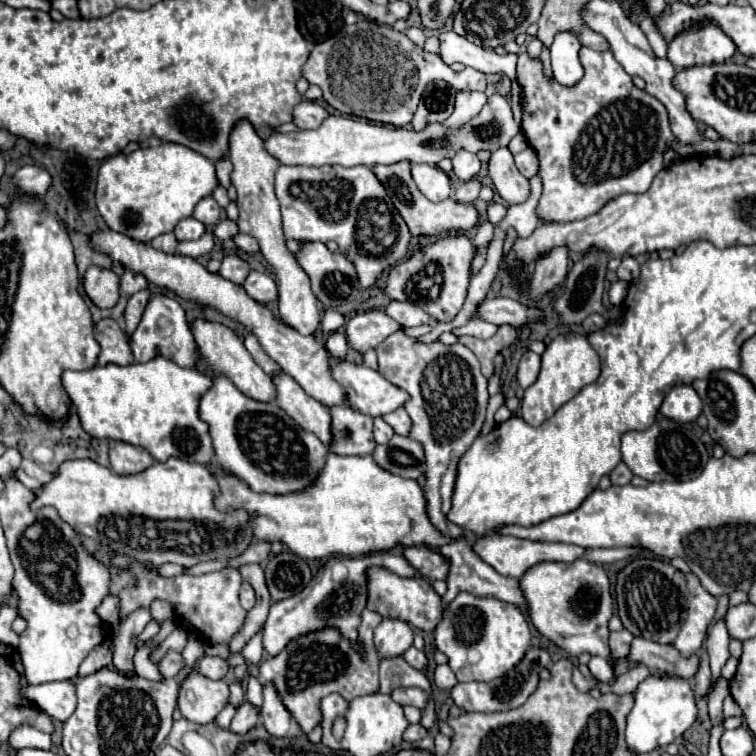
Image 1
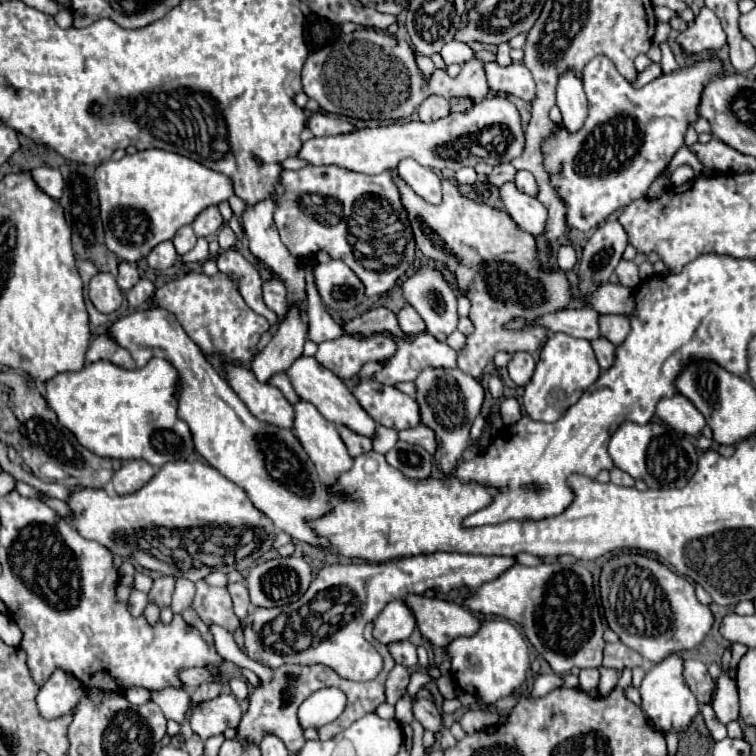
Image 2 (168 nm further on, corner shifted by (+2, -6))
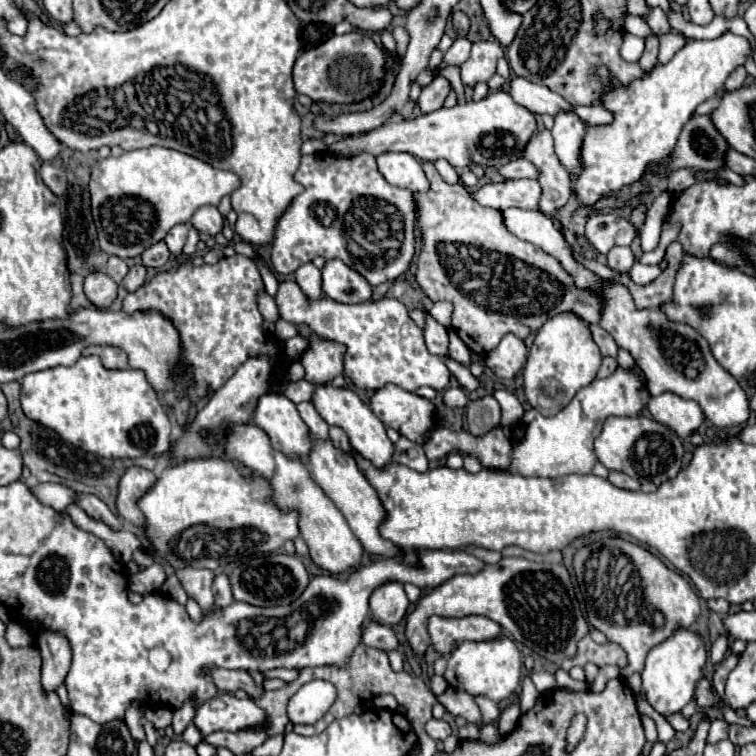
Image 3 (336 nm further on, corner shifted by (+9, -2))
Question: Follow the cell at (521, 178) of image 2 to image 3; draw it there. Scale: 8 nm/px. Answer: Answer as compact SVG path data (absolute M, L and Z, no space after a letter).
M516 178L516 180L504 180L500 184L484 184L476 192L472 192L472 198L482 204L496 210L506 210L510 206L518 208L538 208L540 198L540 184L534 178Z

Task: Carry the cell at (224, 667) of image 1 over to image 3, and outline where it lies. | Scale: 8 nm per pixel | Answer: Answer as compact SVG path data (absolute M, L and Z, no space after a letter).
M190 696L178 710L174 710L174 718L172 718L172 728L174 728L174 734L182 734L182 730L192 722L196 714L196 704L194 704L194 696Z

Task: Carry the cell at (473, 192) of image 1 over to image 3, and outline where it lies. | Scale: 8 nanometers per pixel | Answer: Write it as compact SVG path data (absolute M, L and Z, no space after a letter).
M518 158L518 160L512 160L504 166L500 166L498 172L504 178L536 178L538 176L538 170L534 168L534 164L524 158Z

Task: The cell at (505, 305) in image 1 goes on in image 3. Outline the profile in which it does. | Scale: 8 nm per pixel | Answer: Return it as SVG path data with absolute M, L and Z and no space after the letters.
M588 324L588 328L590 328L590 334L592 334L592 340L598 344L598 348L600 348L600 352L606 356L606 354L610 354L610 356L616 356L616 352L618 352L618 346L616 346L616 342L614 342L614 338L606 332L606 330L602 330L598 324Z

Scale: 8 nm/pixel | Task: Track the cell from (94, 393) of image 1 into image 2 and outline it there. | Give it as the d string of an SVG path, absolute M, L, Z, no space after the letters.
M153 358L145 368L125 370L109 360L93 362L83 366L77 372L63 372L45 382L45 402L57 414L61 426L71 430L75 438L87 450L93 450L97 456L115 458L115 460L133 460L143 458L151 466L163 466L165 462L177 462L193 454L193 440L189 426L177 418L177 372L175 368L161 360Z

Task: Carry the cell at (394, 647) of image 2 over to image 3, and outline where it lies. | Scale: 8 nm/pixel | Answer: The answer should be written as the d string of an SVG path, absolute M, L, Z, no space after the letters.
M368 622L366 630L362 634L362 640L366 642L366 646L372 646L372 648L378 648L378 650L384 650L384 652L398 648L398 638L392 632L392 628L382 626L378 622Z

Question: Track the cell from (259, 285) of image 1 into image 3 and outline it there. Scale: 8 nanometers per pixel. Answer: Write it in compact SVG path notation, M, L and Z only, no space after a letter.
M280 280L274 300L282 320L296 326L306 324L316 336L348 346L344 356L344 374L358 388L378 390L390 382L402 390L414 392L420 386L444 390L450 384L452 372L446 366L446 356L428 352L422 338L422 328L408 316L406 306L394 298L362 304L340 304L330 298L308 302L294 280Z

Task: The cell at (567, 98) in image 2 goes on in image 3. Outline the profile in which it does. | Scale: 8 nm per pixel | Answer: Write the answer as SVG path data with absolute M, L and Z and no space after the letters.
M562 110L554 116L554 128L552 128L554 148L556 148L556 154L562 162L562 166L572 176L578 176L578 170L582 170L580 162L578 162L582 134L584 134L584 122L580 120L578 114Z

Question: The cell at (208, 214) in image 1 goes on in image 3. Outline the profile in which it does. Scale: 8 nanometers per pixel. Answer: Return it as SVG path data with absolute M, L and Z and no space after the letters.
M202 206L194 212L194 216L190 218L190 224L198 232L206 232L210 236L216 236L218 232L222 232L224 218L222 218L222 214L218 212L216 206Z

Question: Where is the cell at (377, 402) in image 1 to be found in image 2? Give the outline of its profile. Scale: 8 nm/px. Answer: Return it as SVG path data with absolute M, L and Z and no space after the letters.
M369 378L361 382L357 388L353 388L353 394L363 406L363 410L377 424L395 430L405 430L421 424L417 400L403 394L395 386L385 386L375 378Z

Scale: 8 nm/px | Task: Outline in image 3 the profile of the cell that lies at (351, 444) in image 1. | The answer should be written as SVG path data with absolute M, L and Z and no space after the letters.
M330 426L330 440L332 440L334 446L338 446L340 450L344 450L344 452L352 452L352 446L350 446L350 442L348 442L348 436L346 436L346 432L344 432L342 428L338 428L338 426Z

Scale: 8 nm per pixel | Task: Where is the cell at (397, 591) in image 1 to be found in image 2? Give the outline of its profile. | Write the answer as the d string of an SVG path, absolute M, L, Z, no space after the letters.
M407 596L405 602L413 610L421 634L433 646L445 648L453 638L473 636L481 628L481 620L459 604L423 596Z

